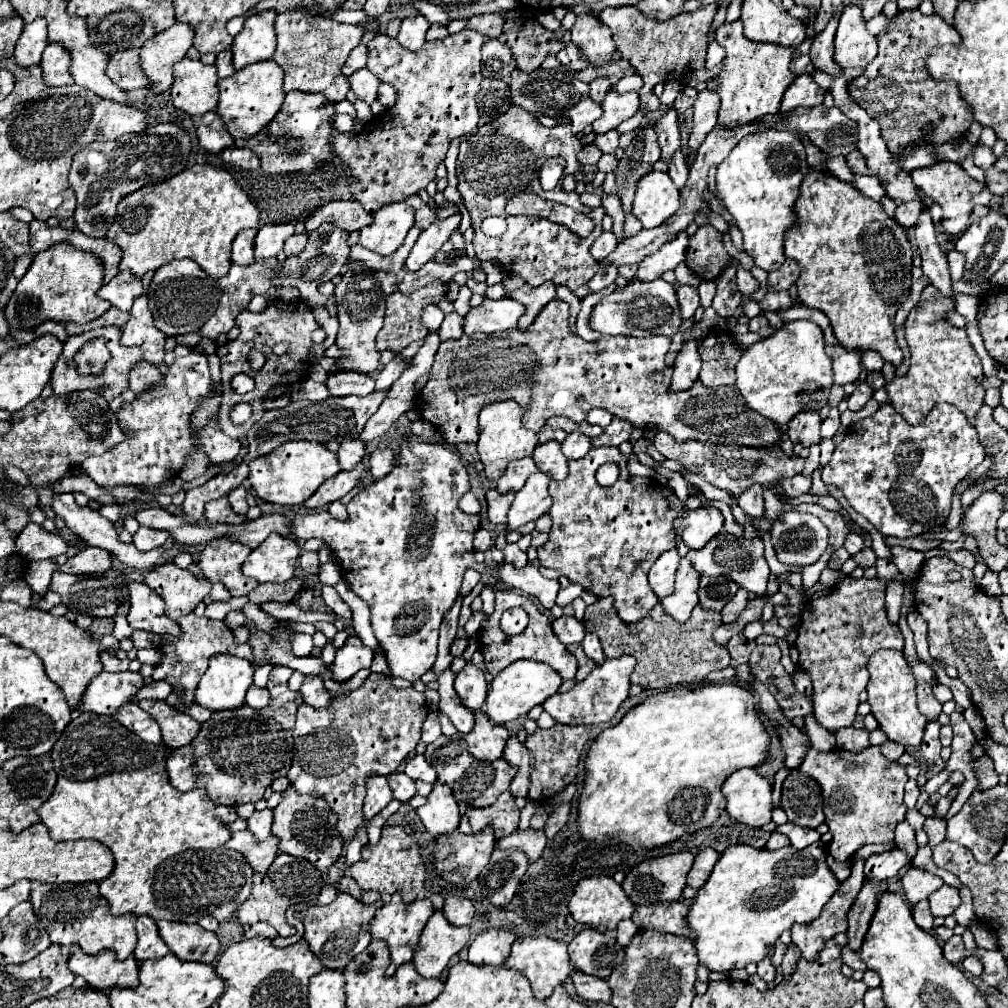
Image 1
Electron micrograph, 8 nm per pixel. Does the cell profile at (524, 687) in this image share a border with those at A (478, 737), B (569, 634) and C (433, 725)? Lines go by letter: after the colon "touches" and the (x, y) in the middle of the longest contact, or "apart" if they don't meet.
A: touches (491, 721)
B: apart
C: apart

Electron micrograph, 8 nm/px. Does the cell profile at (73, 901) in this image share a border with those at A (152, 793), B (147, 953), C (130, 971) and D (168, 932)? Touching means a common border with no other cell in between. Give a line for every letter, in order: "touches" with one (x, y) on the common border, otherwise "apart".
A: touches (109, 904)
B: touches (136, 936)
C: touches (101, 951)
D: apart

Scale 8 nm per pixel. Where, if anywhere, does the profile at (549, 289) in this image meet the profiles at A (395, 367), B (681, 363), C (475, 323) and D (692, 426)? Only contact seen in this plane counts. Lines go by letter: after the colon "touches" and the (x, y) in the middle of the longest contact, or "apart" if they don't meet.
A: apart
B: apart
C: touches (521, 304)
D: touches (536, 316)

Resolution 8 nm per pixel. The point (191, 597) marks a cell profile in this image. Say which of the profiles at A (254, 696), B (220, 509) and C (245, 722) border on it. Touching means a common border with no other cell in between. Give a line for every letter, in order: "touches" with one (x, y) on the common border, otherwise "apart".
A: apart
B: apart
C: apart

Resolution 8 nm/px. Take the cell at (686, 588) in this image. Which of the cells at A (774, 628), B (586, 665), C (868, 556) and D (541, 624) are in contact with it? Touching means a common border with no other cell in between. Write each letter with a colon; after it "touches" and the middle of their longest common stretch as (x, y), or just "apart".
A: apart
B: apart
C: apart
D: apart

